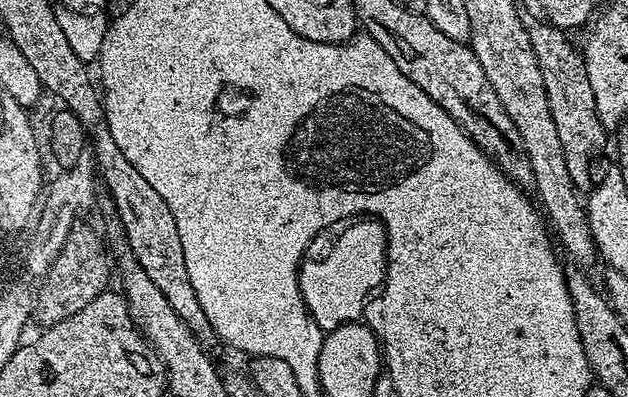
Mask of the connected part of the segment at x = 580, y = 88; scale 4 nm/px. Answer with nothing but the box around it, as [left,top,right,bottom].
[527,20,608,192]

